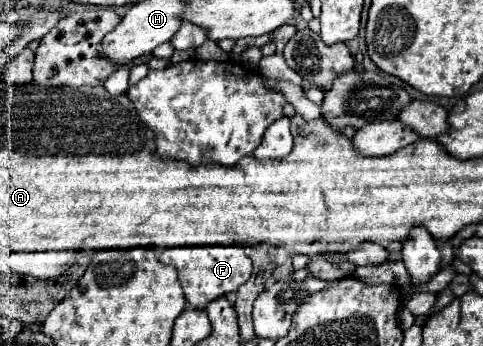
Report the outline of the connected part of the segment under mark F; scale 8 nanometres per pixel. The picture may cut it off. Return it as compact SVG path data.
M204 245L204 247L184 247L184 257L174 261L178 269L178 279L184 287L186 301L204 309L210 301L236 291L252 275L252 261L240 245Z

